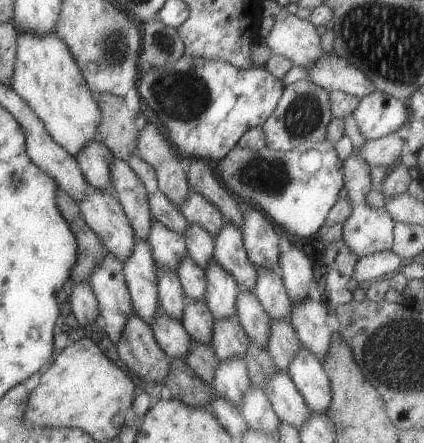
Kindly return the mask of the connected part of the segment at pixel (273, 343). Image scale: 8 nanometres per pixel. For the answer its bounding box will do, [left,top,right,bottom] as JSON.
[266,318,301,372]

